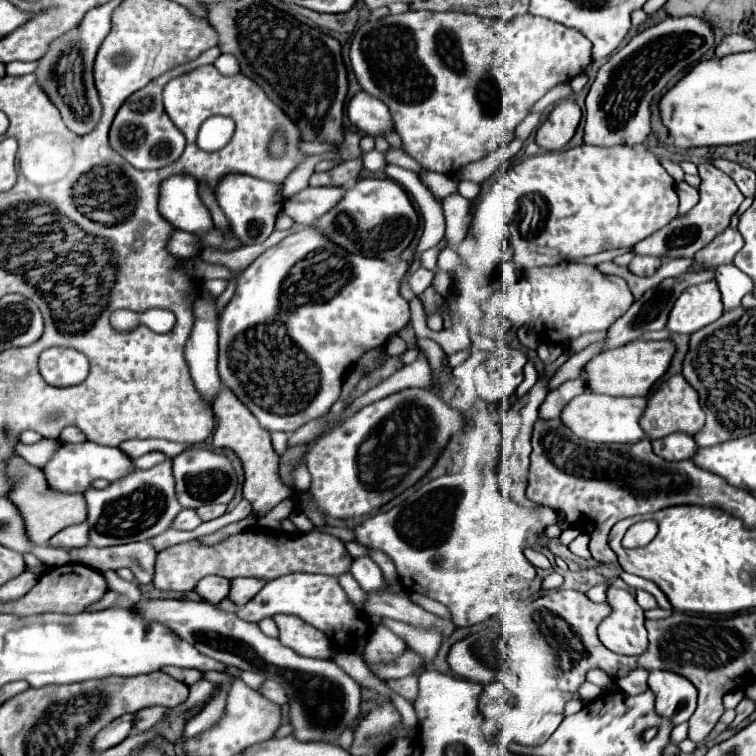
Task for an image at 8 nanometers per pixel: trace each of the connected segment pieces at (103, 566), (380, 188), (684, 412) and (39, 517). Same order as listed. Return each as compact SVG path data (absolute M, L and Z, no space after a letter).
M147 541L105 547L105 549L97 549L93 545L87 545L83 549L71 549L69 553L71 553L73 561L83 563L87 567L93 567L99 573L105 573L109 569L127 567L133 571L137 583L147 585L153 581L155 549Z
M359 179L345 191L343 199L327 211L317 227L337 245L349 253L363 257L377 257L383 261L397 259L411 243L419 225L419 217L407 193L393 179Z
M673 375L663 381L657 389L647 395L645 415L641 415L641 429L649 439L659 439L675 431L683 431L687 435L695 435L705 423L705 413L699 407L697 391L683 379L683 375Z
M15 457L15 459L9 461L9 473L19 481L17 487L11 491L9 499L19 507L21 515L25 519L29 539L35 545L45 545L61 529L85 521L87 507L85 507L83 495L57 495L57 491L49 491L49 483L45 483L43 471L37 469L37 467L31 467L21 457Z

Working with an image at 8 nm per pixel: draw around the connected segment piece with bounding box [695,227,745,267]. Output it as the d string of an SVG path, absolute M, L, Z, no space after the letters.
M727 227L721 235L717 235L717 239L713 239L713 243L709 243L701 251L697 251L695 259L699 263L705 263L707 267L717 267L721 263L733 261L737 251L741 251L743 245L745 245L745 241L741 239L741 233L733 227Z

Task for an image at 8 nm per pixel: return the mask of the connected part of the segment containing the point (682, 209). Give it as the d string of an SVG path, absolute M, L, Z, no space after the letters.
M685 181L677 185L677 195L679 195L679 215L685 215L699 201L697 189L689 187Z

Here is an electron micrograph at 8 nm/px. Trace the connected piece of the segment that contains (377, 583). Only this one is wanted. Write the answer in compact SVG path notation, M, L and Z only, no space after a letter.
M371 557L353 559L351 575L357 579L357 583L361 585L361 589L367 591L367 593L381 591L381 589L387 587L387 579L385 579L383 571L379 569L379 565Z

